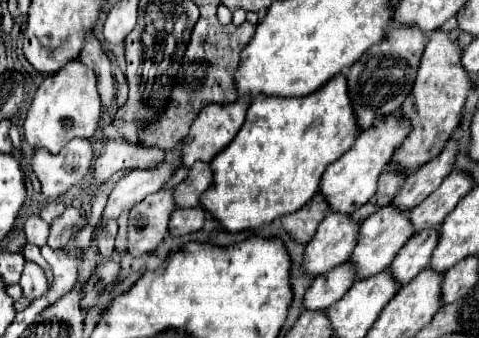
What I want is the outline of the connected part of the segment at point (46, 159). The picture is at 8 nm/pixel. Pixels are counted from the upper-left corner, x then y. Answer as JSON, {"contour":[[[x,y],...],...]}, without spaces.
{"contour":[[[87,139],[69,141],[57,155],[45,149],[35,149],[31,157],[33,173],[41,183],[41,191],[47,199],[61,197],[71,185],[85,179],[93,161],[91,143]]]}

